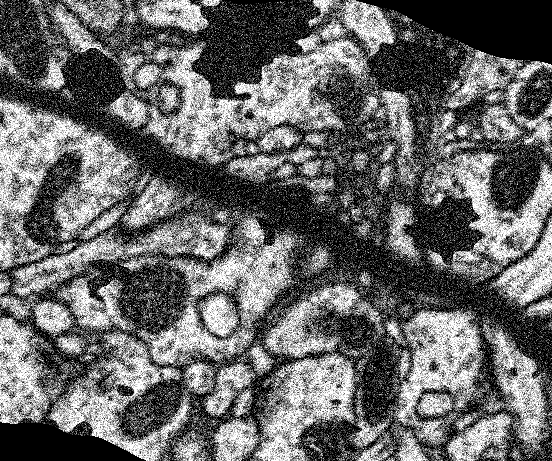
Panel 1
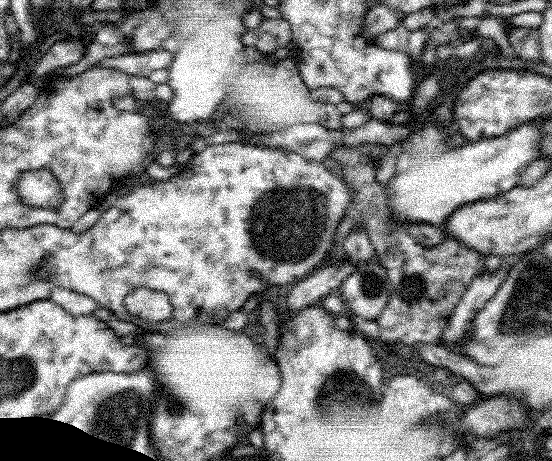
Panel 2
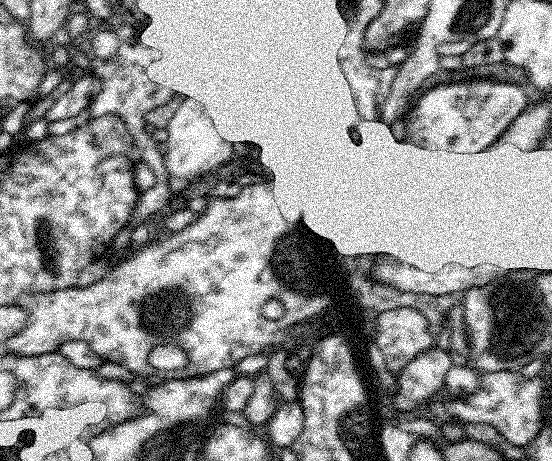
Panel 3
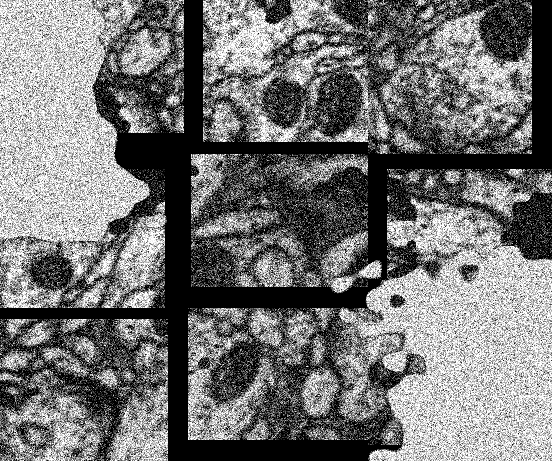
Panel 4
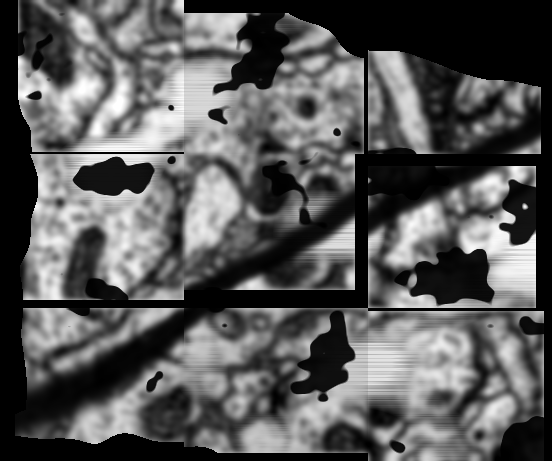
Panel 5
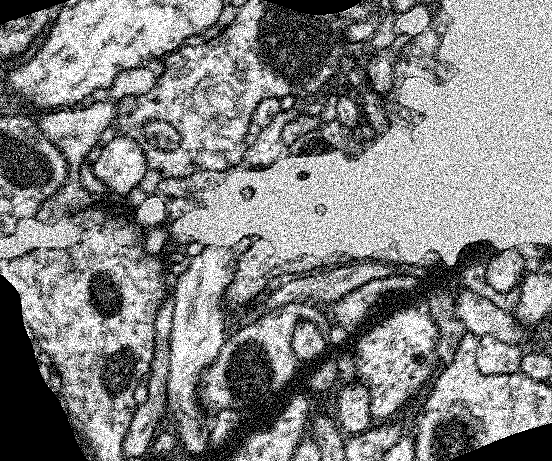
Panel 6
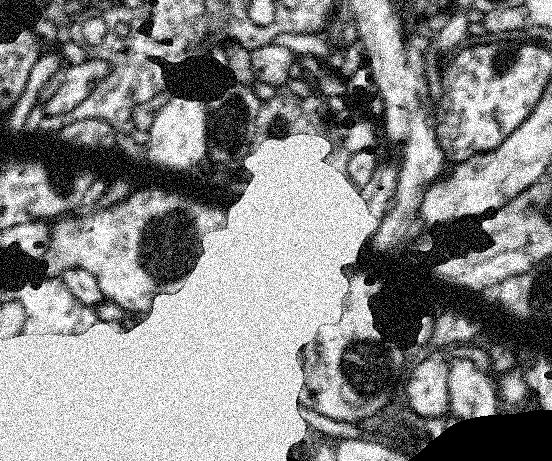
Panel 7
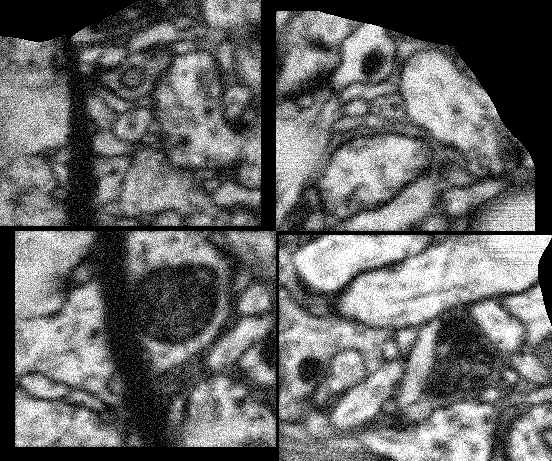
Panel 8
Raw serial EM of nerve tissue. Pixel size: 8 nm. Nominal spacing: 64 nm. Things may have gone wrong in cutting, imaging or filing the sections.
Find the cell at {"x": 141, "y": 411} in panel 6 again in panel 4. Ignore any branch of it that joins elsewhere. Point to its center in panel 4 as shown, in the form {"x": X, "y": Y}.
{"x": 38, "y": 335}

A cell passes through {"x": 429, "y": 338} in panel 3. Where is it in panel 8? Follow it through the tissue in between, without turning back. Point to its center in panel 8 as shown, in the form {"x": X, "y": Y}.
{"x": 347, "y": 370}

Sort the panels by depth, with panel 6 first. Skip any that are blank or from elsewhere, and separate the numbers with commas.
6, 4, 1, 5, 7, 3, 8, 2

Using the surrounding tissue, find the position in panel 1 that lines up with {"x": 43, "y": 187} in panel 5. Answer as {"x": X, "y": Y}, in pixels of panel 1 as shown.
{"x": 25, "y": 112}

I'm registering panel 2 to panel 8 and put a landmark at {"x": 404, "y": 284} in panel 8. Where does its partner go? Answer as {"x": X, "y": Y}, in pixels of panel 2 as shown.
{"x": 495, "y": 217}

